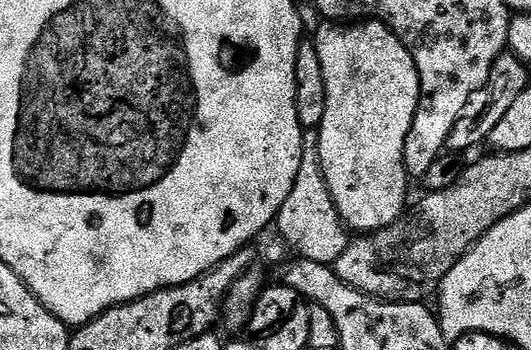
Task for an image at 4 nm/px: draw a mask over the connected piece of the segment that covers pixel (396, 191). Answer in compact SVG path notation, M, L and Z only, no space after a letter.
M384 23L321 24L314 42L326 81L326 117L318 128L322 173L341 219L353 232L385 231L409 206L404 142L420 104L418 69L406 45Z

